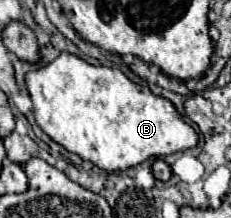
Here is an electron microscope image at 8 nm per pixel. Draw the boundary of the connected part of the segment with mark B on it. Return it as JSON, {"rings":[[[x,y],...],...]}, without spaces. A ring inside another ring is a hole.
{"rings":[[[60,53],[52,63],[26,73],[26,87],[34,103],[34,119],[38,127],[66,151],[80,155],[104,171],[124,171],[140,165],[150,157],[164,157],[176,151],[190,149],[198,143],[194,129],[182,121],[174,105],[162,97],[152,95],[148,87],[130,81],[120,69],[90,65],[72,53]]]}

